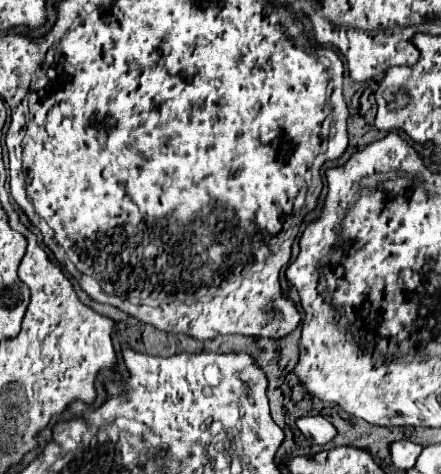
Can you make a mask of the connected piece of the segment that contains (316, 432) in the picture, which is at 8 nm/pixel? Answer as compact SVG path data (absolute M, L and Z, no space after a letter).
M305 416L297 420L297 428L315 444L327 444L335 438L335 426L323 416Z

